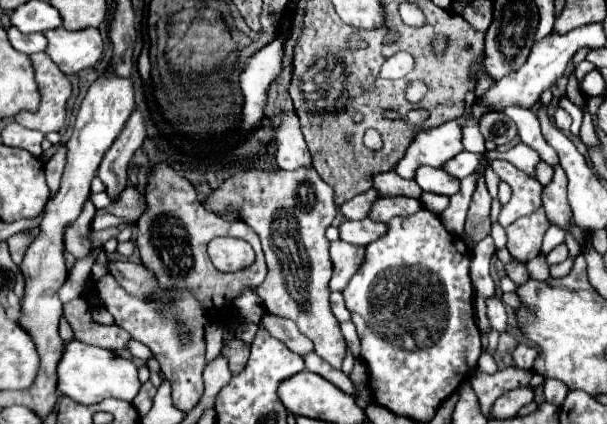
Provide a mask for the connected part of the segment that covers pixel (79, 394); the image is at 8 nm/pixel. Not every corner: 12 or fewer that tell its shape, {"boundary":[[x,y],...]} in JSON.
{"boundary":[[73,338],[57,392],[79,404],[133,402],[137,366]]}

